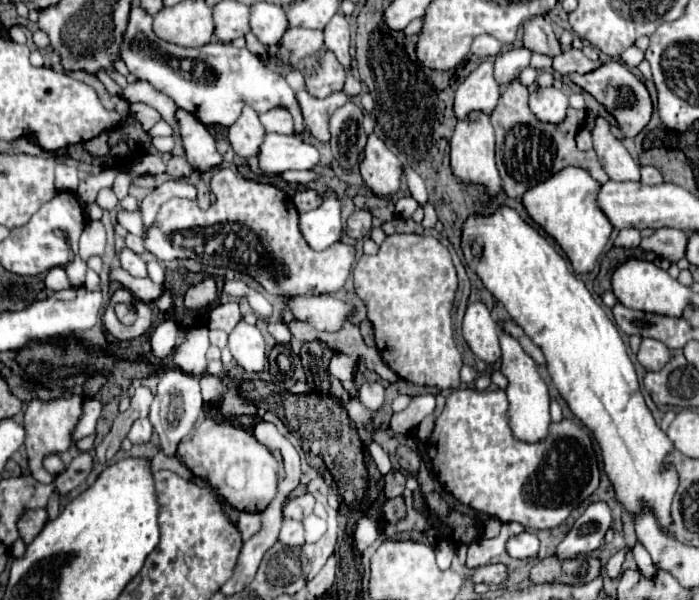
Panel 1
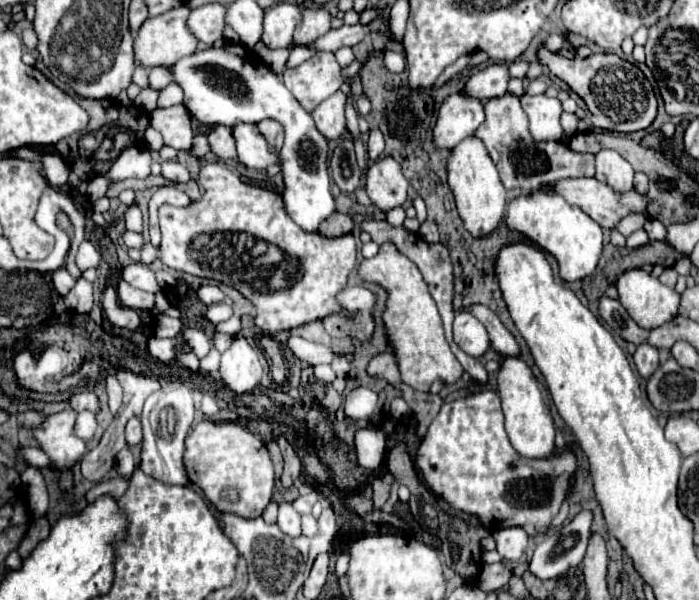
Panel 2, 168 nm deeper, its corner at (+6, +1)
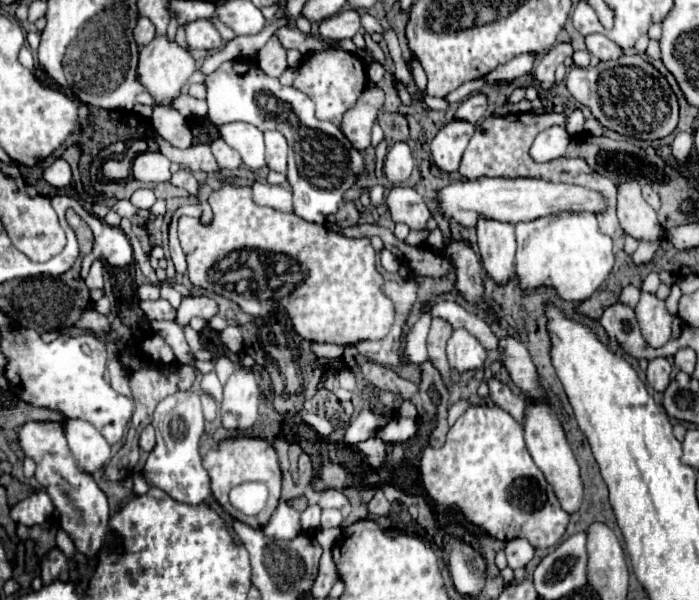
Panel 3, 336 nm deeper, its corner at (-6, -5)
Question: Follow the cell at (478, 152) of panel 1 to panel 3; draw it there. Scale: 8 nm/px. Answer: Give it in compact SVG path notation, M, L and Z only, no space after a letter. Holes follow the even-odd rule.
M480 218L476 224L476 236L482 266L498 284L504 284L514 274L514 226L508 222Z

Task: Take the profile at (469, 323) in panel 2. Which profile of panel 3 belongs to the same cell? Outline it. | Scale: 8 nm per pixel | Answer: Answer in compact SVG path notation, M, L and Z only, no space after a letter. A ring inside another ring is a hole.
M464 328L452 332L446 354L448 354L448 362L452 364L452 368L456 368L460 372L482 368L486 362L486 356L488 356L488 352L480 344L480 340L476 340L476 336L472 336Z

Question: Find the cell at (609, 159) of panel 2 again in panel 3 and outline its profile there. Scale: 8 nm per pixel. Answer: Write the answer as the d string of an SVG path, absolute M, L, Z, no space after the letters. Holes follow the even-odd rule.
M624 180L618 184L618 220L624 232L636 240L658 240L664 236L654 208L642 198L638 180Z

